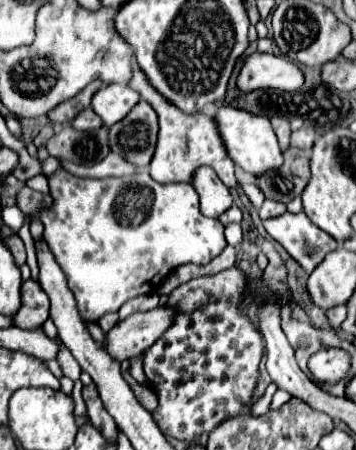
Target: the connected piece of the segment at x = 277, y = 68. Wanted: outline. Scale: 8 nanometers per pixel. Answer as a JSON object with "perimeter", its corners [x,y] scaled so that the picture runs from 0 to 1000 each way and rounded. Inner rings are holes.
{"perimeter":[[[705,118],[688,131],[683,153],[666,167],[666,193],[677,207],[716,198],[789,198],[823,202],[851,189],[846,153],[795,127],[767,118]]]}

